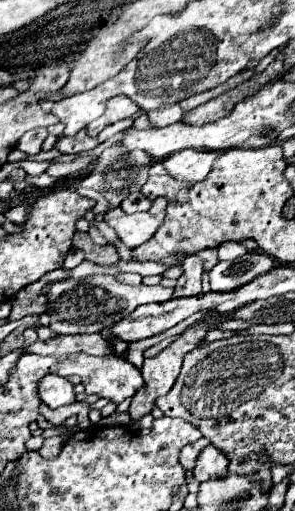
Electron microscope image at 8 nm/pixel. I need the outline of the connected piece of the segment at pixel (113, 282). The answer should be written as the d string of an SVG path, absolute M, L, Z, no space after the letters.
M93 275L83 279L67 279L59 281L49 291L49 305L47 313L51 315L51 329L61 335L77 335L77 333L99 333L101 329L107 329L115 325L115 321L121 321L127 317L127 313L133 313L143 303L153 301L167 301L173 297L173 289L155 285L125 285L117 281L113 275Z

